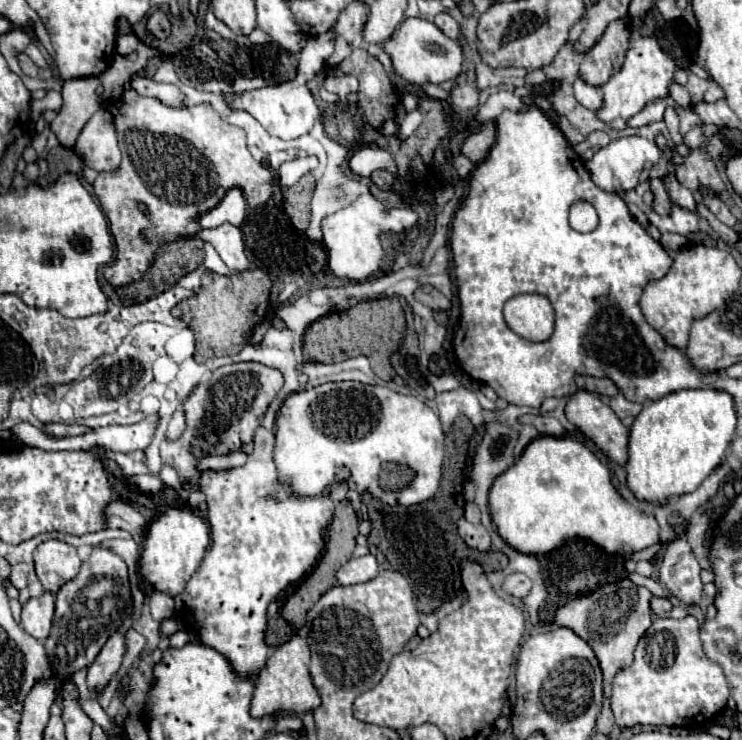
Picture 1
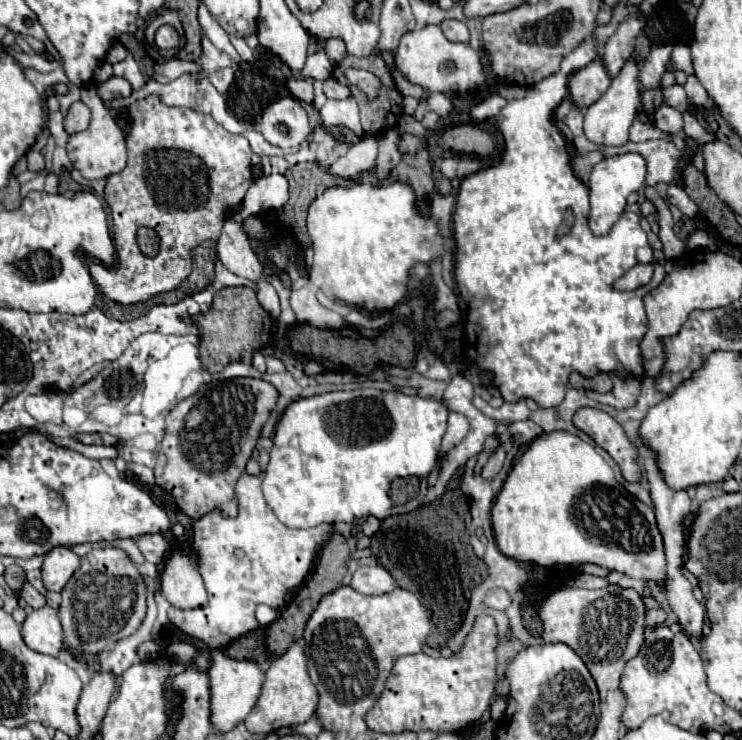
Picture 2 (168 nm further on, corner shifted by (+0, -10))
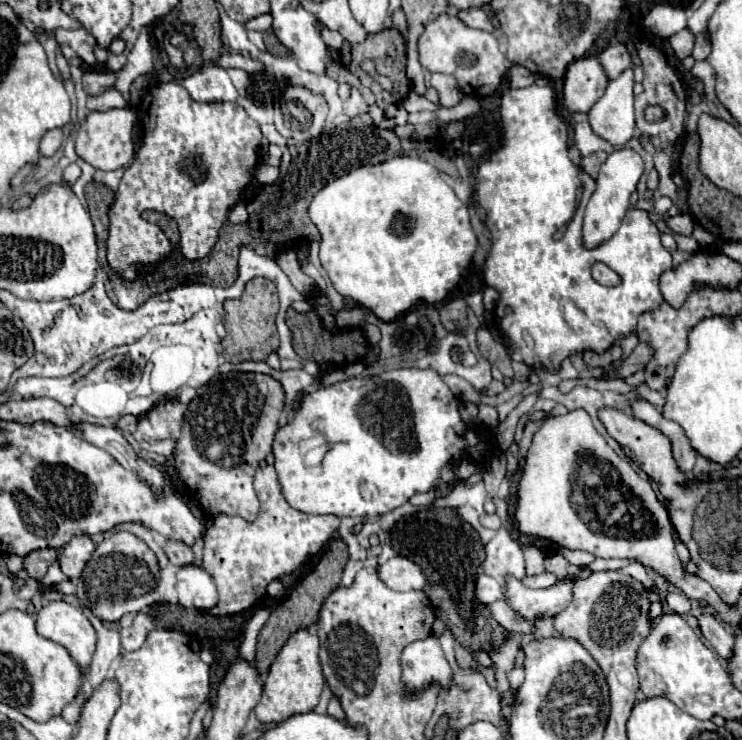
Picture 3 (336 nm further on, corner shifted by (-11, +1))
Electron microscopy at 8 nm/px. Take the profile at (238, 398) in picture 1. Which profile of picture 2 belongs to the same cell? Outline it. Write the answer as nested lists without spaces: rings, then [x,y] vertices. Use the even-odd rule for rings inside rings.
[[[231,378],[203,384],[193,396],[181,400],[169,412],[161,454],[157,456],[157,484],[175,498],[181,512],[193,520],[199,520],[215,508],[225,512],[225,516],[237,516],[235,482],[245,472],[245,464],[251,458],[255,440],[275,408],[277,398],[277,388],[261,378]]]

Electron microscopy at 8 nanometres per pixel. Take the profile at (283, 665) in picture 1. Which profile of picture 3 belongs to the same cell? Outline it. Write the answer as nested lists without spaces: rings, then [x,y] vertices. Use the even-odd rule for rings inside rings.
[[[300,629],[288,637],[286,645],[272,663],[268,677],[264,681],[262,699],[254,709],[256,717],[262,723],[280,723],[292,717],[292,713],[312,711],[318,705],[322,687],[324,687],[324,675],[318,659],[318,637],[310,635],[308,629]]]

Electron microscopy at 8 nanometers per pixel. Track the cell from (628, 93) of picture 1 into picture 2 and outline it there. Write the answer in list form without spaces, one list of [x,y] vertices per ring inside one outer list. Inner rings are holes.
[[[631,58],[625,62],[623,70],[613,78],[609,90],[591,106],[587,106],[583,110],[585,114],[585,136],[589,140],[593,140],[595,144],[603,144],[603,146],[623,146],[629,140],[629,128],[635,120],[635,112],[639,112],[643,108],[641,96],[643,96],[643,86],[639,82],[639,64]]]

